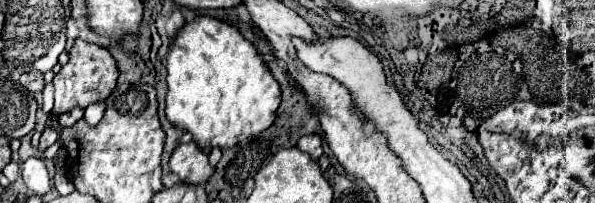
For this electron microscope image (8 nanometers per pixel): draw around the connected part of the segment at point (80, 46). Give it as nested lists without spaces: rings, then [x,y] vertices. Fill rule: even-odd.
[[[77,39],[71,53],[69,53],[69,63],[63,65],[61,71],[53,79],[53,85],[55,85],[53,113],[61,115],[61,113],[67,113],[73,107],[85,109],[91,103],[105,101],[113,93],[117,77],[119,77],[117,63],[115,63],[113,55],[105,47],[99,47],[99,45],[85,43],[81,39]]]

